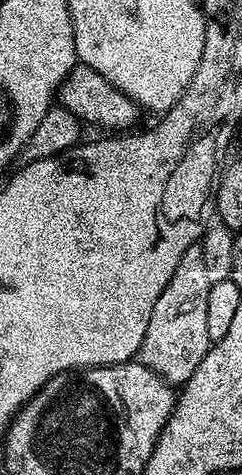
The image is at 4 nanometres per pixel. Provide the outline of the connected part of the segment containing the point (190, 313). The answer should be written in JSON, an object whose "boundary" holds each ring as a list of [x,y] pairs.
{"boundary":[[[200,243],[193,244],[183,254],[171,282],[159,294],[155,310],[147,322],[147,334],[141,343],[140,363],[146,364],[152,372],[159,374],[171,386],[184,386],[195,374],[195,366],[203,362],[209,352],[211,341],[207,334],[207,269],[203,263],[203,250]]]}

